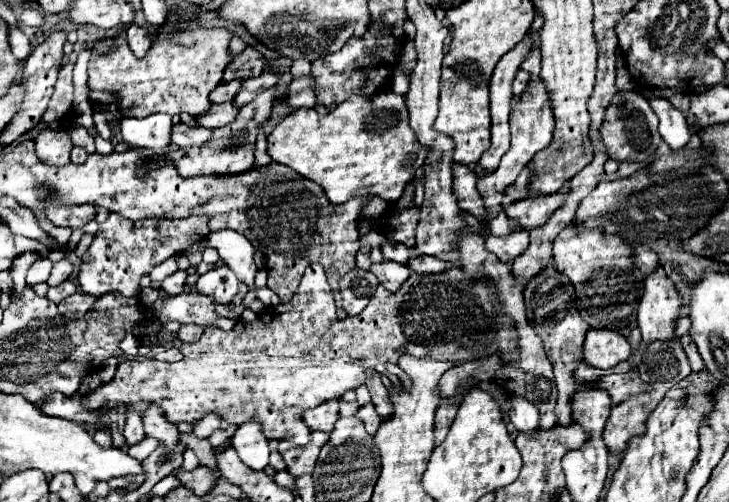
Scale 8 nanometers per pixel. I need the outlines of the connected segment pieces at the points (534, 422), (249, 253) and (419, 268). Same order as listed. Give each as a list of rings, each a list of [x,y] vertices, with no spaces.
[[[511,395],[509,401],[511,401],[511,409],[507,415],[511,423],[517,427],[517,431],[525,431],[525,433],[535,431],[539,427],[539,413],[535,405],[529,403],[525,397],[517,397],[517,395]]]
[[[231,229],[213,231],[207,235],[207,245],[219,251],[219,257],[231,267],[231,271],[237,275],[239,281],[253,287],[253,277],[257,271],[257,265],[253,259],[255,247],[251,247],[251,243],[243,239],[243,235]]]
[[[417,249],[411,251],[411,257],[409,257],[409,263],[407,265],[411,265],[411,269],[415,273],[443,273],[445,271],[445,261],[441,261],[437,257],[431,257],[431,255],[425,255],[423,257],[423,253],[419,253]]]

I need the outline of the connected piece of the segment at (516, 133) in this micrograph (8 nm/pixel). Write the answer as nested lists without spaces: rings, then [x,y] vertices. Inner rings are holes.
[[[531,77],[525,91],[519,95],[517,103],[511,105],[511,149],[503,155],[499,167],[491,175],[479,177],[477,181],[479,193],[487,199],[489,211],[495,211],[499,203],[499,199],[493,199],[493,197],[499,197],[509,185],[513,185],[519,171],[535,157],[535,153],[551,143],[553,127],[555,127],[555,121],[553,121],[553,111],[551,111],[551,95],[547,93],[539,77]]]

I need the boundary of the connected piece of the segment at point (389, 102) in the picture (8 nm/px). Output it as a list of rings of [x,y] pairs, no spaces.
[[[391,91],[375,95],[351,95],[327,115],[319,115],[315,109],[295,109],[269,133],[267,141],[267,153],[273,161],[289,165],[299,175],[319,183],[331,203],[345,203],[357,195],[379,195],[393,203],[401,197],[405,185],[415,177],[429,153],[429,147],[423,147],[409,127],[405,99]]]

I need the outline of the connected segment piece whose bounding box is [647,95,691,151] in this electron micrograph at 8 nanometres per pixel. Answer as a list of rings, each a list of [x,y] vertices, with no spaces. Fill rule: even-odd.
[[[649,95],[647,97],[651,103],[651,109],[655,111],[655,115],[659,117],[659,133],[663,137],[663,141],[673,149],[683,149],[691,137],[691,129],[687,127],[685,115],[675,109],[667,99],[663,97],[655,97]]]

